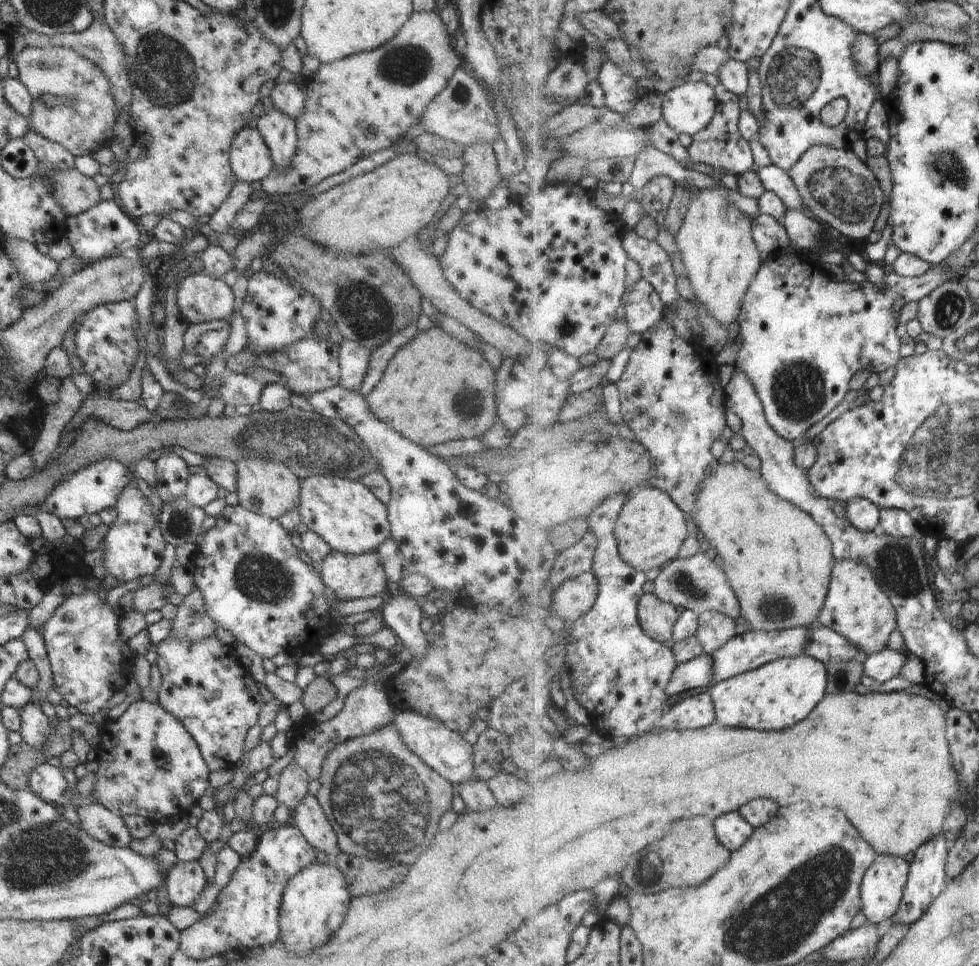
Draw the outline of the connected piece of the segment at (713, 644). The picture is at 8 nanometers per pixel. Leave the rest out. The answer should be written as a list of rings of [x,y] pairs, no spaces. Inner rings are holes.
[[[706,612],[701,615],[698,639],[704,644],[707,654],[714,654],[732,642],[736,634],[736,620],[720,612]]]

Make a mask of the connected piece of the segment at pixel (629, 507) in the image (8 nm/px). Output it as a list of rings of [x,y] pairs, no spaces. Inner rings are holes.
[[[654,486],[644,487],[631,496],[624,506],[623,514],[617,523],[616,537],[623,558],[637,570],[663,570],[676,561],[690,536],[688,515],[683,508],[664,490]]]

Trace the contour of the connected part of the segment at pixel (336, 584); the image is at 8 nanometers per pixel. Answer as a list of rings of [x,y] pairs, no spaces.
[[[333,551],[319,564],[320,571],[318,574],[320,574],[324,586],[339,601],[352,601],[359,598],[380,596],[379,594],[389,589],[389,585],[386,582],[386,574],[384,574],[384,570],[380,566],[380,558],[378,558],[377,552],[348,556],[348,554],[340,554],[340,552]]]

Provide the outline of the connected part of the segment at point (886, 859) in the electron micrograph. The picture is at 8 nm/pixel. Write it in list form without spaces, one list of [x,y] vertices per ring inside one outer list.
[[[880,855],[876,863],[868,870],[863,882],[863,912],[868,922],[880,924],[884,920],[891,920],[899,914],[903,906],[905,890],[911,878],[911,864],[903,857],[894,855]]]

